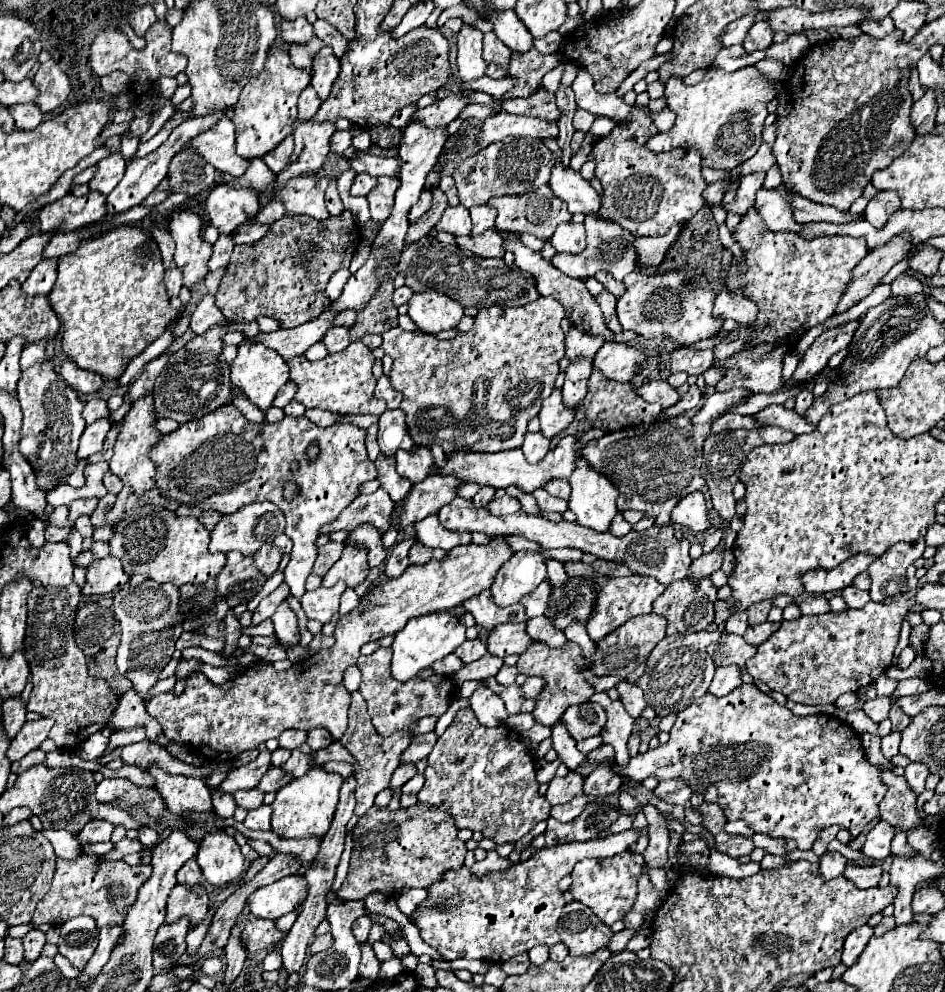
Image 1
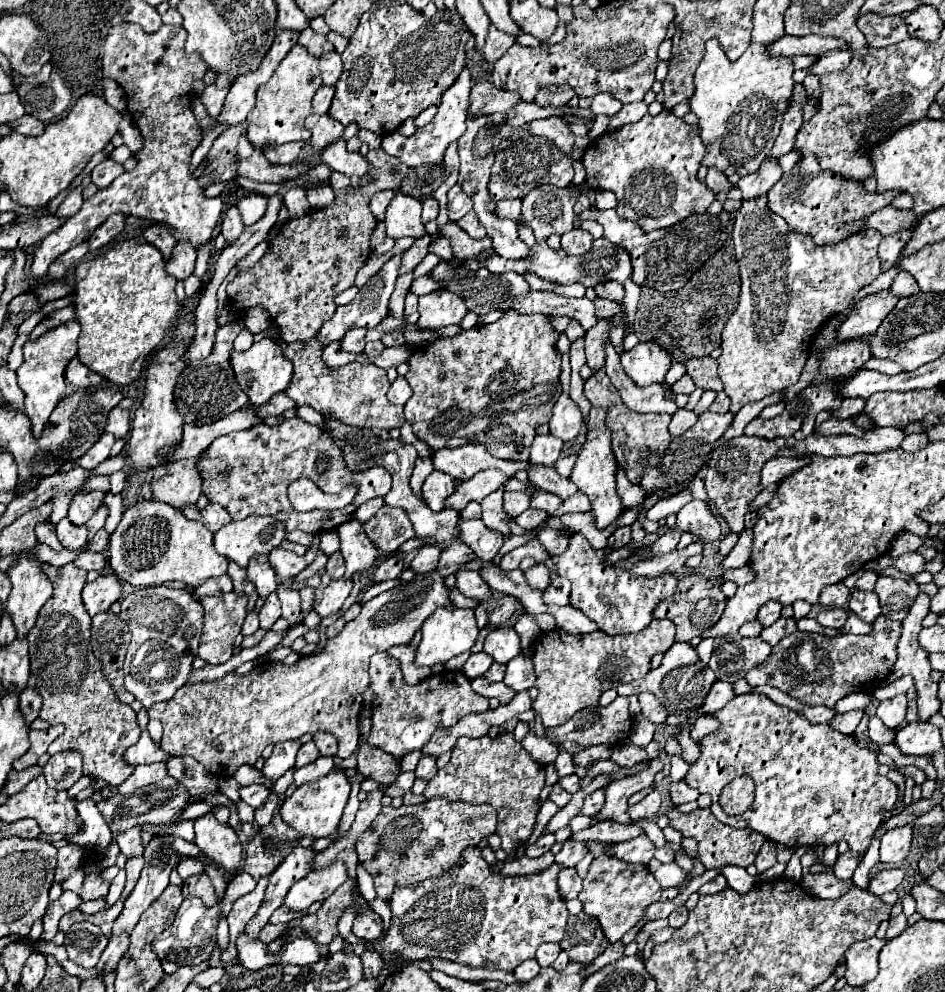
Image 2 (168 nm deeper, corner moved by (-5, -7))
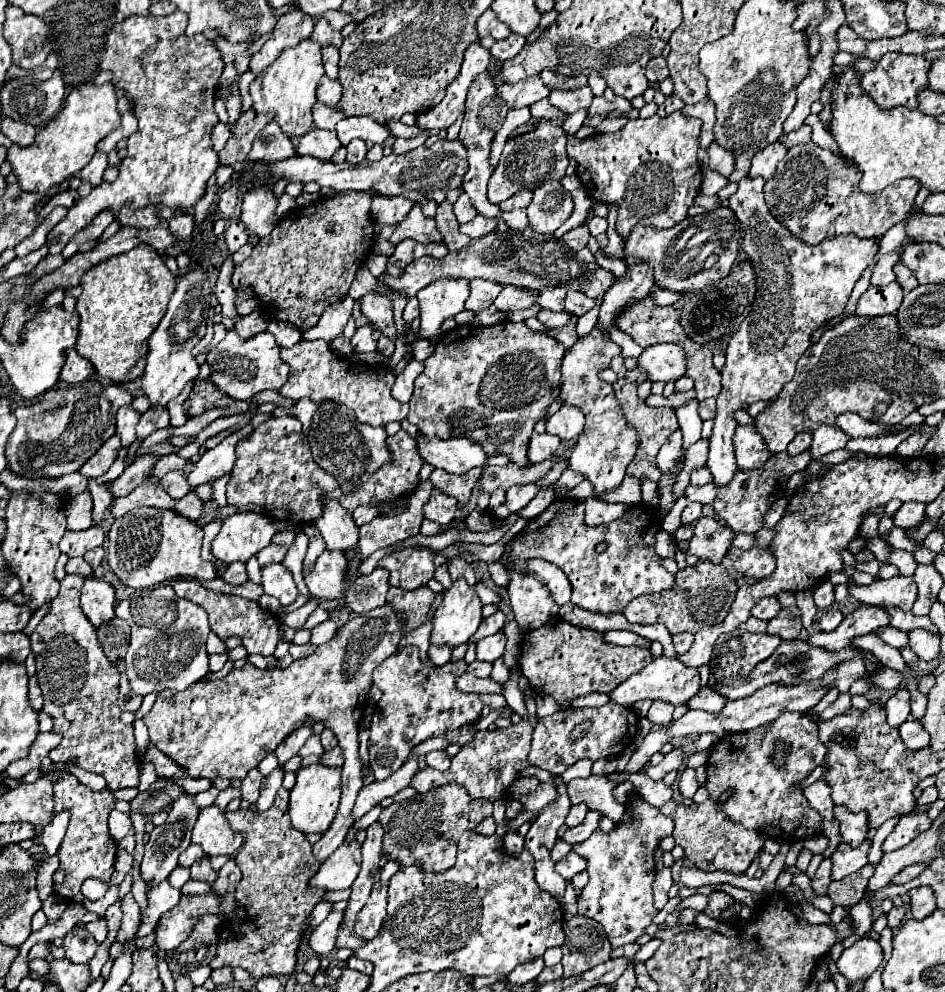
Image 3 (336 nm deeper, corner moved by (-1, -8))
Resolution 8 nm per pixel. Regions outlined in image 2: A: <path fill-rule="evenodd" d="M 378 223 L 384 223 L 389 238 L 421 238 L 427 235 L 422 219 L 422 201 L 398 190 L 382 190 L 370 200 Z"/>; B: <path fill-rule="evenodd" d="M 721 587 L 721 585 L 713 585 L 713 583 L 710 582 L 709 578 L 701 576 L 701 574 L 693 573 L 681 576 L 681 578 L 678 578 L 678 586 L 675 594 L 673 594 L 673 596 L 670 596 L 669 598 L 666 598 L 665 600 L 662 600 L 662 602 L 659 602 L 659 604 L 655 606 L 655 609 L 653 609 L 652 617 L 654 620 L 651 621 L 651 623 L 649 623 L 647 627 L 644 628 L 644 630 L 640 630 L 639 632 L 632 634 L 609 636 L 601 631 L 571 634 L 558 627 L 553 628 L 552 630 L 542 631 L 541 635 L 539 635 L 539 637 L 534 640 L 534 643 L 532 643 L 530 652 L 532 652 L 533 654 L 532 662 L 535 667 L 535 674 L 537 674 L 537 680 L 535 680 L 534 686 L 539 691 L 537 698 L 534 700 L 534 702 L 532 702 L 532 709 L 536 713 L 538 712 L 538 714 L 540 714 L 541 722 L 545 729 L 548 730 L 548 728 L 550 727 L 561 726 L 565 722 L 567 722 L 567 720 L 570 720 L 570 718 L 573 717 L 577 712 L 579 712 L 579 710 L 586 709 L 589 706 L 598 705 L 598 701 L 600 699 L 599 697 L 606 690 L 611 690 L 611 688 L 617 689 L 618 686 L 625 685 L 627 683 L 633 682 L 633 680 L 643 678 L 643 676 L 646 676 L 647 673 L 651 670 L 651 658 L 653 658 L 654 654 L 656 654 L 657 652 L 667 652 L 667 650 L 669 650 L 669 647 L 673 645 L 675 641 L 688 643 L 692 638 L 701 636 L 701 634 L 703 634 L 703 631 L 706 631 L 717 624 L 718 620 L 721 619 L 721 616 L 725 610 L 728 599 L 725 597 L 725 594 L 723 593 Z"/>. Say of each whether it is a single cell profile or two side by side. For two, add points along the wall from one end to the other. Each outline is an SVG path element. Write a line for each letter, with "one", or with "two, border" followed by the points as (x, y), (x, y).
A: two, border (397, 190), (394, 198), (387, 206), (384, 222)
B: two, border (654, 619), (667, 618), (675, 627), (676, 640)

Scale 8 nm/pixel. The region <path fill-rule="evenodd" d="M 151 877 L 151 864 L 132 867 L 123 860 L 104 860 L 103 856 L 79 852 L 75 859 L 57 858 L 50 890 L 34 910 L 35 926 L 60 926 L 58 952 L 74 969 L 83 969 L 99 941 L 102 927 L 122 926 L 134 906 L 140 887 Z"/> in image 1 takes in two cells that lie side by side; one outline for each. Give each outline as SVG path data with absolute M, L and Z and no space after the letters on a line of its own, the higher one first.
M79 852L75 859L57 858L50 890L43 895L34 910L35 926L61 926L78 917L94 918L98 929L122 926L128 911L134 906L140 887L151 877L151 864L132 867L123 860L104 860L103 856Z
M86 915L74 917L59 928L58 952L74 969L83 969L99 941L99 929L94 918Z

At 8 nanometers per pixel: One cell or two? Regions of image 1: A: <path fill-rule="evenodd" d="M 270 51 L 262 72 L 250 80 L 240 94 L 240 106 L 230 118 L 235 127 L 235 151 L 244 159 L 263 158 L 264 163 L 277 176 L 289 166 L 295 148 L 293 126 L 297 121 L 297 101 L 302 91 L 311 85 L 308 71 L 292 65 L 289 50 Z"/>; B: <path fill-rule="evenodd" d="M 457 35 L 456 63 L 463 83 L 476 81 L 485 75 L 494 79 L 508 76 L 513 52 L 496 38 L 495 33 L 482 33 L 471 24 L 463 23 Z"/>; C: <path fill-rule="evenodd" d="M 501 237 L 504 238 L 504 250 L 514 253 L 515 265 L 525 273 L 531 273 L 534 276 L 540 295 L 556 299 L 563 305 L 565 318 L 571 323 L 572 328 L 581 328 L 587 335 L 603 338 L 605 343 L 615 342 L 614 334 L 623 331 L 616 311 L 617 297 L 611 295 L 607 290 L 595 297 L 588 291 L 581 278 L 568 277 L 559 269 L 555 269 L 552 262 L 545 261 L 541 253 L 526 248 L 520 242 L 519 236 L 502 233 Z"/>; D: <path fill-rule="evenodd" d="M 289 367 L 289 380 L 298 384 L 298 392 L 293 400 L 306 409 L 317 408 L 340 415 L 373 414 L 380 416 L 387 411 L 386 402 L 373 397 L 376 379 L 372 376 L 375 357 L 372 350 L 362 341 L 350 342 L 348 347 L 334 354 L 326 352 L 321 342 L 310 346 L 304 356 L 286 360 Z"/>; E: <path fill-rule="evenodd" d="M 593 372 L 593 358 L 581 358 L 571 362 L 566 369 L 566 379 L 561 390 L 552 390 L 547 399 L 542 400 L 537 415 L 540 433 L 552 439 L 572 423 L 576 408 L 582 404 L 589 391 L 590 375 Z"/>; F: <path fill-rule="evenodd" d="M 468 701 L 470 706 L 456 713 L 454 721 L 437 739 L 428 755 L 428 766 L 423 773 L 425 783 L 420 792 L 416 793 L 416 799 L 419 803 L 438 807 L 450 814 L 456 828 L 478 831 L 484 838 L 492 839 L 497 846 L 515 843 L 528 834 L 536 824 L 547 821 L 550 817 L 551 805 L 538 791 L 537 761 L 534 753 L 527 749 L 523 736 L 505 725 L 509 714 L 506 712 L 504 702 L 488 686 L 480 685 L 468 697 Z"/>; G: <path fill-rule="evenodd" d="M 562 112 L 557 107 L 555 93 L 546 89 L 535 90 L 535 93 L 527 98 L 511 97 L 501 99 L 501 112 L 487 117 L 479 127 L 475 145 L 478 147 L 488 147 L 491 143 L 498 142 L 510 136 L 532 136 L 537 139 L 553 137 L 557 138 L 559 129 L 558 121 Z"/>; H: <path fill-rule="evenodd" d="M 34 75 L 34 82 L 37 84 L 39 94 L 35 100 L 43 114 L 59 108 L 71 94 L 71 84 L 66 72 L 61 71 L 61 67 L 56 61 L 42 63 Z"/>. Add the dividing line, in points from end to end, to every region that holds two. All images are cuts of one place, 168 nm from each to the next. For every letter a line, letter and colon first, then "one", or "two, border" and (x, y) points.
A: two, border (290, 136), (276, 146), (262, 157)
B: two, border (483, 33), (482, 58), (485, 62), (486, 74)
C: two, border (596, 297), (595, 299), (603, 315), (604, 322), (614, 333)
D: two, border (328, 354), (315, 360), (308, 360), (303, 356)
E: two, border (561, 390), (562, 403), (574, 410)
F: two, border (469, 706), (479, 722), (487, 726), (504, 724)
G: two, border (501, 112), (544, 118), (556, 124)
H: one

